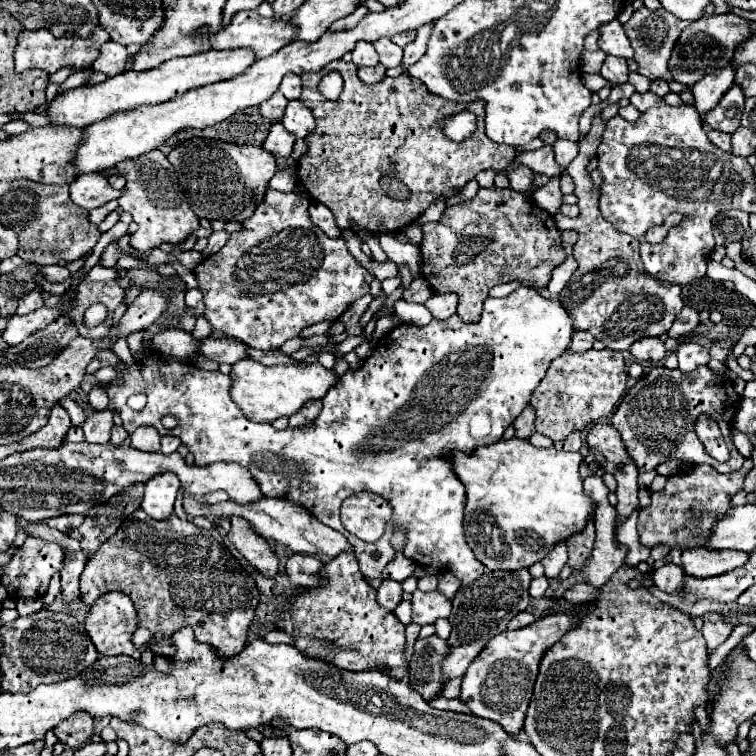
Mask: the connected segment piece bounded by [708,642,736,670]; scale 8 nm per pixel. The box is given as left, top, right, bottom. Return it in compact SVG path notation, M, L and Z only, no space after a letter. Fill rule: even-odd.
M724 642L724 644L720 644L714 652L710 652L710 656L708 656L708 668L710 668L710 670L716 670L716 668L724 662L724 658L730 654L732 648L736 648L736 644Z

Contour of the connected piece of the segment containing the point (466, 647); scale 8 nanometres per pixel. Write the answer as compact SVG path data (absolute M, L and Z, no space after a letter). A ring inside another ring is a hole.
M518 570L518 572L484 572L478 580L474 580L468 586L462 586L452 604L452 616L448 618L452 624L452 632L448 636L448 656L442 660L442 672L444 680L442 686L458 678L466 672L470 662L478 656L478 652L500 632L506 630L508 622L524 612L528 608L530 596L528 596L528 586L530 586L530 574L528 570Z

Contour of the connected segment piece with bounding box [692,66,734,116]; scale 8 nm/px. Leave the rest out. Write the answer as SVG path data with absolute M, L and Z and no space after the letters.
M728 66L726 70L720 70L712 76L704 76L700 82L696 82L692 86L692 94L694 94L694 108L698 110L698 114L704 116L706 112L710 112L720 102L724 92L728 92L728 88L732 84L734 84L732 66Z

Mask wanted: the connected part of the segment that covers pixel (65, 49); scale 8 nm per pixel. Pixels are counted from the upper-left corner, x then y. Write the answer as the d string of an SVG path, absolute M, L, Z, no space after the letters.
M98 26L96 34L92 38L88 38L88 40L84 40L84 38L54 38L46 28L34 30L34 32L24 30L24 32L20 32L18 46L14 50L14 64L16 64L14 70L18 74L28 70L28 68L40 68L40 70L44 70L48 74L54 74L64 66L70 66L74 72L86 70L86 68L92 68L94 60L100 54L100 46L104 42L108 42L108 40L110 40L110 36L108 36L108 32L104 32L102 26Z

